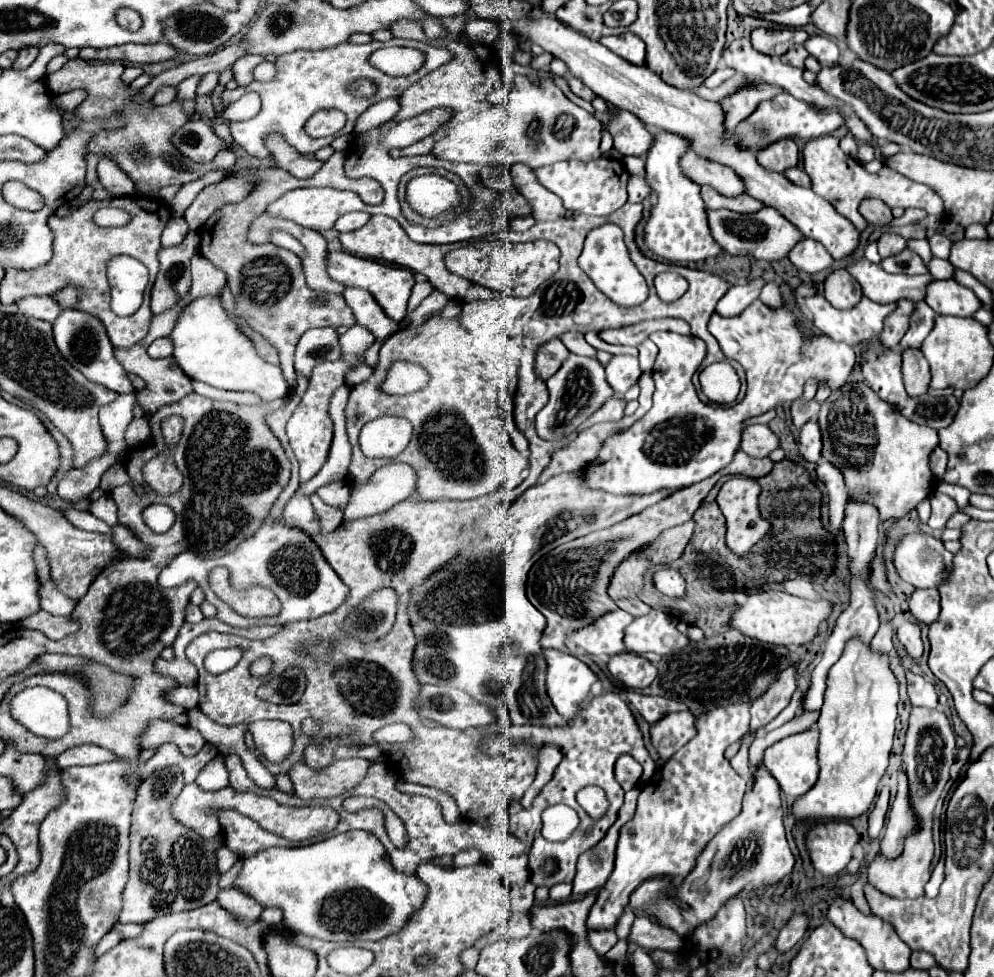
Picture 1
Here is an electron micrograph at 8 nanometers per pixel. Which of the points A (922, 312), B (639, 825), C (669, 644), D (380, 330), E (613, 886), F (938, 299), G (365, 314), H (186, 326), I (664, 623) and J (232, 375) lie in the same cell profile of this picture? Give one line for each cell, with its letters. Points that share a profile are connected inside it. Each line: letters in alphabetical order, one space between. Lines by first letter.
A
B E
C I
D G
F
H J

